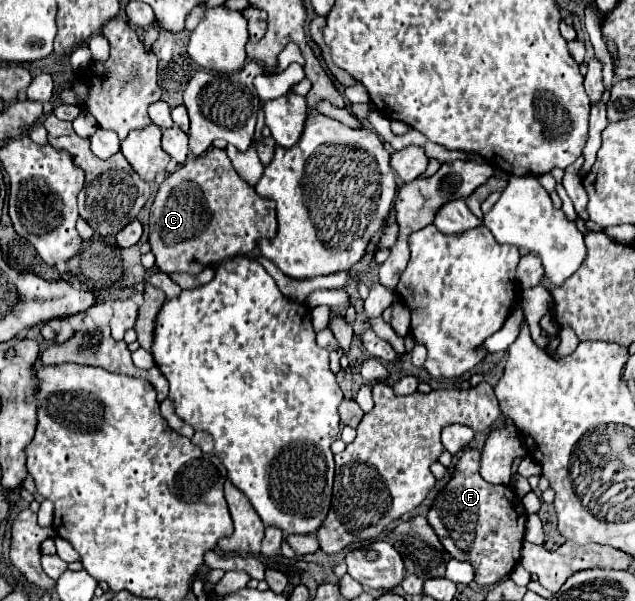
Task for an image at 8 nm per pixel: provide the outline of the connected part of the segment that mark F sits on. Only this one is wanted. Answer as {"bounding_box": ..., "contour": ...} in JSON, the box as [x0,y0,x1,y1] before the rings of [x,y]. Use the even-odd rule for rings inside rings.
{"bounding_box":[427,449,527,585],"contour":[[[477,449],[463,451],[455,465],[453,479],[439,493],[431,507],[427,521],[439,535],[443,547],[451,557],[471,561],[475,567],[475,581],[479,585],[493,585],[503,579],[519,563],[525,535],[527,513],[517,493],[507,485],[491,485],[479,473],[481,453]]]}

